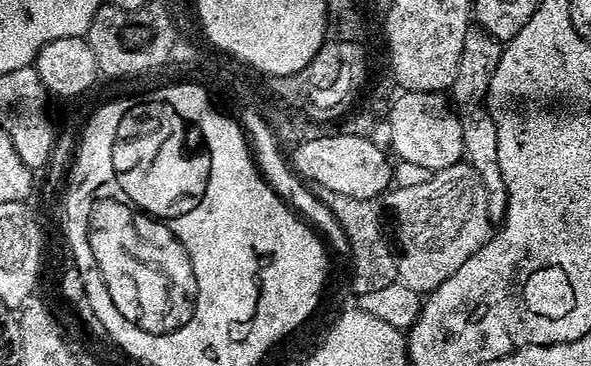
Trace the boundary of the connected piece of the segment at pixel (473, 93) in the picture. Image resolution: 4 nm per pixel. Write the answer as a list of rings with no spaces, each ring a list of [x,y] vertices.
[[[479,26],[469,27],[466,42],[462,42],[462,58],[458,58],[458,78],[454,78],[450,89],[450,100],[454,111],[461,122],[464,153],[467,163],[482,178],[488,193],[486,194],[486,210],[490,210],[493,222],[503,221],[508,209],[508,191],[502,178],[502,170],[498,162],[498,130],[488,107],[488,87],[490,78],[500,61],[501,41],[494,39],[489,32]]]

